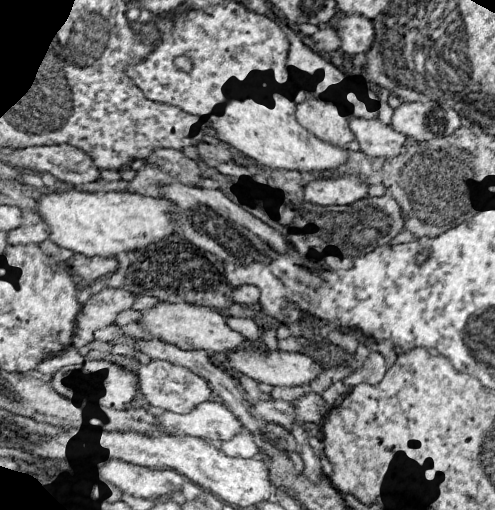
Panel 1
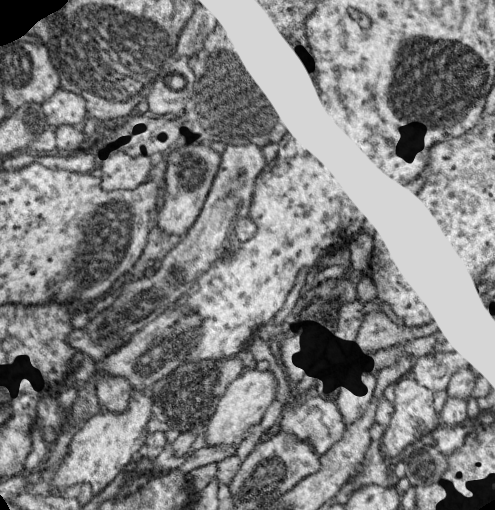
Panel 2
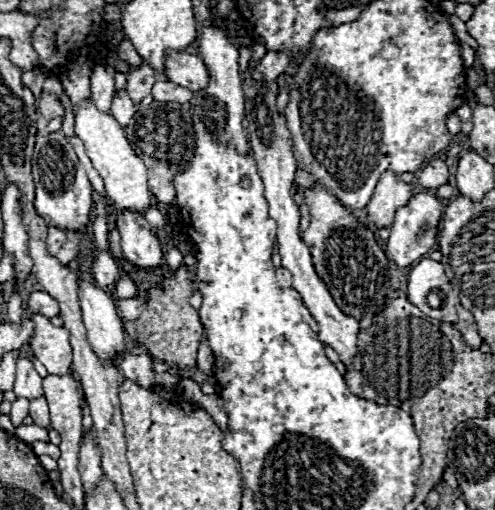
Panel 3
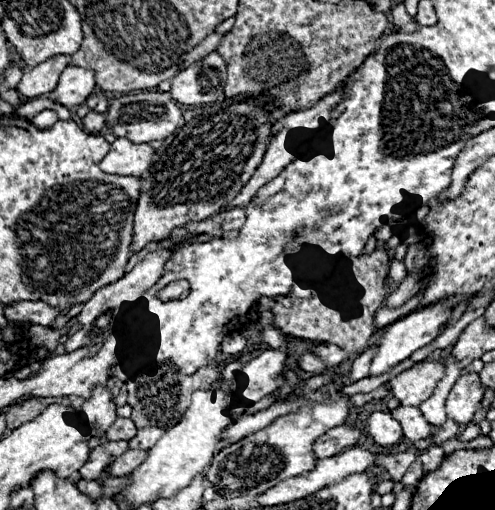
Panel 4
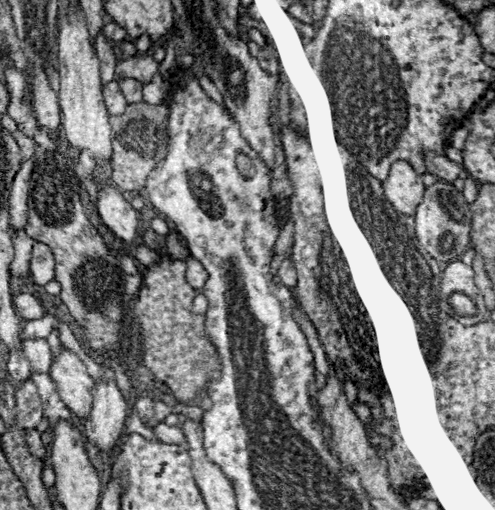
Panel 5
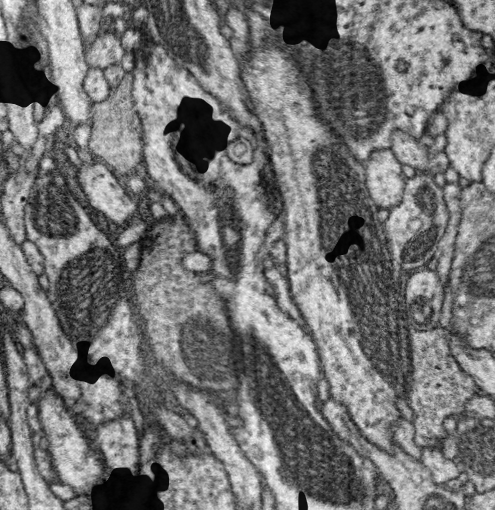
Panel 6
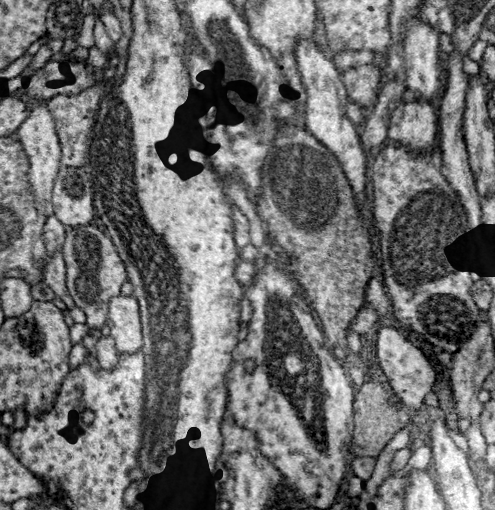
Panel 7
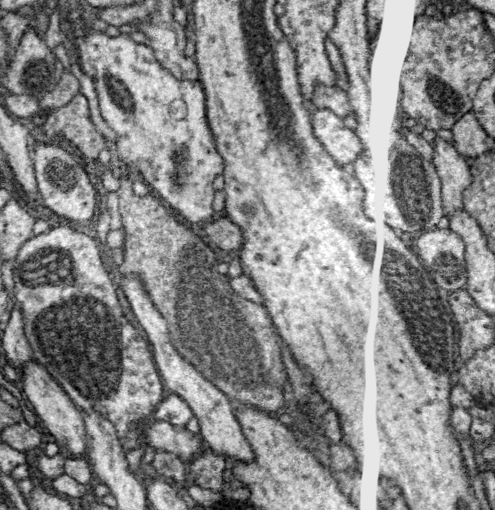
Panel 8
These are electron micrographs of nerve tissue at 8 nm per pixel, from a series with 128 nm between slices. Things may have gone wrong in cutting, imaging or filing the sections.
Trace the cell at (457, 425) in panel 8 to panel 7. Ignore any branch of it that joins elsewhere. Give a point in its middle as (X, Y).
(113, 29)

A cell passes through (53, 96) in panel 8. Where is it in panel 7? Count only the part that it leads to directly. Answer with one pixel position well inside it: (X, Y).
(362, 467)

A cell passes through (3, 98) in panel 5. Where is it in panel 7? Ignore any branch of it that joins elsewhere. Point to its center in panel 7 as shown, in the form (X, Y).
(491, 422)

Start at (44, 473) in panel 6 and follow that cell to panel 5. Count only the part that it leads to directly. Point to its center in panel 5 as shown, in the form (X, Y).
(33, 439)

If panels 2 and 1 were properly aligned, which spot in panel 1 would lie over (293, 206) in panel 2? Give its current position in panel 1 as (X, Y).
(371, 286)

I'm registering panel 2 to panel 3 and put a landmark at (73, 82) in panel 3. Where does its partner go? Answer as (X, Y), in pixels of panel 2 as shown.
(181, 506)

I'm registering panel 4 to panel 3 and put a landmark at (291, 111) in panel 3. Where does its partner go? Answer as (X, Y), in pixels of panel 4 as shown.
(98, 279)

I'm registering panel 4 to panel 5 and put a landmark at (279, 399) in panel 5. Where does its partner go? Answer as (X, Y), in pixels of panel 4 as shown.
(353, 167)

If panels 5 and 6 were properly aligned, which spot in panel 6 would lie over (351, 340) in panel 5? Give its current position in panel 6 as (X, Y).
(353, 332)

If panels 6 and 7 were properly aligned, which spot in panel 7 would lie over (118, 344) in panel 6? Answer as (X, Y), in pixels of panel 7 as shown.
(398, 196)

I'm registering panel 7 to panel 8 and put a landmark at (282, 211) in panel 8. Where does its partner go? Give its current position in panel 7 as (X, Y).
(200, 288)

